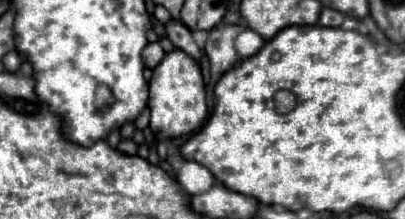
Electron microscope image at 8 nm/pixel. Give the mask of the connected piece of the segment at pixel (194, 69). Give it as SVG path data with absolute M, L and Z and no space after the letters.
M175 49L163 57L159 67L153 69L153 77L149 81L149 111L151 111L151 131L157 141L181 137L199 129L207 117L205 89L199 63L191 59L187 53Z

